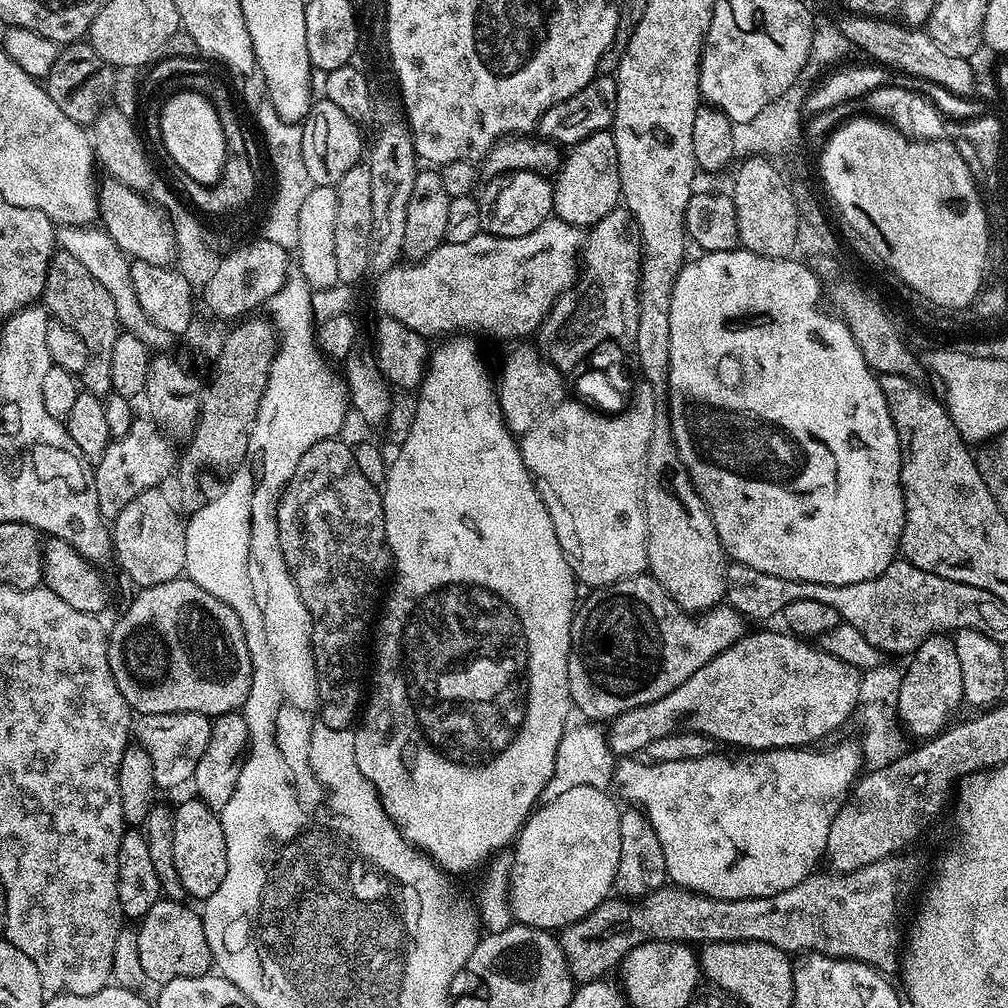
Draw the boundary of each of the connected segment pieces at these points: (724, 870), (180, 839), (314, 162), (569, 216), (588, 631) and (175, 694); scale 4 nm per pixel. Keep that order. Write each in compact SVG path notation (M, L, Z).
M855 739L844 740L833 748L805 746L803 748L771 748L765 752L751 750L741 751L736 756L720 756L713 754L702 758L690 758L682 762L666 762L653 767L652 785L647 788L644 784L636 784L632 788L632 796L641 800L643 811L658 834L658 842L662 842L662 855L666 857L668 880L677 888L689 888L691 892L700 892L710 898L754 898L778 894L782 890L790 890L790 886L798 886L798 882L817 871L816 863L821 863L826 850L826 838L830 835L830 822L834 822L834 814L844 805L848 793L852 791L854 781L861 775L864 754Z
M191 799L182 801L171 813L174 866L178 866L178 878L182 878L185 893L193 896L197 902L203 902L210 894L214 894L214 890L218 890L218 886L222 886L222 878L226 878L226 834L222 834L219 815L203 800Z
M320 98L313 103L312 109L302 121L302 162L306 162L306 174L310 174L310 182L313 185L334 186L342 178L342 174L350 170L350 166L361 163L366 152L366 140L360 137L360 128L361 125L346 114L342 114L342 110L334 106L334 102Z
M611 131L595 132L588 138L582 138L582 142L571 145L552 184L552 211L555 219L588 230L591 224L606 219L615 210L616 204L618 208L621 200L618 146Z
M648 574L631 576L629 580L619 580L609 584L607 588L597 588L589 594L588 598L579 601L576 614L572 617L572 637L570 638L570 654L568 655L568 685L570 686L570 694L572 695L575 711L577 713L580 711L584 715L581 717L588 722L601 722L600 720L611 722L613 718L621 716L626 710L634 710L638 706L646 706L650 702L670 694L670 690L682 686L682 682L686 682L686 678L690 678L690 674L694 674L694 670L702 670L702 666L706 666L706 662L710 662L715 656L722 654L722 650L734 646L734 642L741 640L745 634L746 621L733 608L717 606L708 609L703 614L684 612L673 602L670 594L666 594L663 586L657 580L653 580L651 575Z
M187 578L142 588L135 594L128 609L110 628L108 642L110 670L129 709L136 714L197 712L209 718L243 709L252 685L252 659L238 614Z

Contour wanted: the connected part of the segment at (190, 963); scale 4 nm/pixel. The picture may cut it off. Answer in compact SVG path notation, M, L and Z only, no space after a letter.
M161 898L139 921L135 929L138 958L147 979L156 986L169 984L174 978L207 976L213 967L212 951L206 942L206 930L201 913L187 908L187 903Z

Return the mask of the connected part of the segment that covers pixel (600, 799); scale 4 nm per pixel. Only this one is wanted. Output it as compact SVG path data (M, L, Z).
M574 786L574 790L566 790L566 794L562 794L562 798L550 800L541 803L539 807L533 811L528 817L528 821L524 824L519 836L514 841L514 849L516 853L511 853L512 870L510 879L506 889L506 903L510 909L510 916L517 924L525 924L531 928L543 928L545 930L563 930L569 924L578 922L582 918L586 918L586 914L590 914L603 900L609 899L610 893L613 891L616 883L616 871L618 870L618 858L620 857L620 843L618 842L618 822L620 821L621 805L616 805L614 801L608 797L609 793L602 788L594 786Z

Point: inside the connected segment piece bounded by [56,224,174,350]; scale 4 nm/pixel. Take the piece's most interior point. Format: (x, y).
(93, 246)

